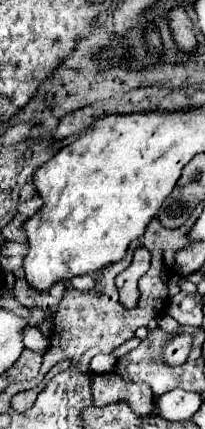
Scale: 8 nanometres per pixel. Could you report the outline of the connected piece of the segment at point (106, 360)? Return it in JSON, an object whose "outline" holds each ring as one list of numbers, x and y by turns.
{"outline":[[96,355,90,361,90,369,94,373,112,373,112,367,116,367,116,357,114,355]]}

